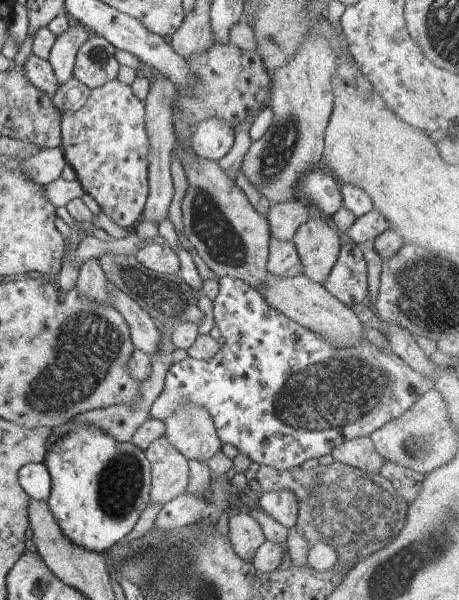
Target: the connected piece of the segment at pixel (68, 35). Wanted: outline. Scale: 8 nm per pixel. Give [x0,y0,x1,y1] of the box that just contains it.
[48,21,88,85]

